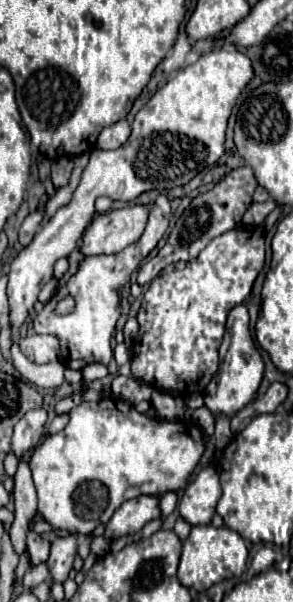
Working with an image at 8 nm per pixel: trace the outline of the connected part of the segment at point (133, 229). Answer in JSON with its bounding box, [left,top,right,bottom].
[84,205,150,255]

